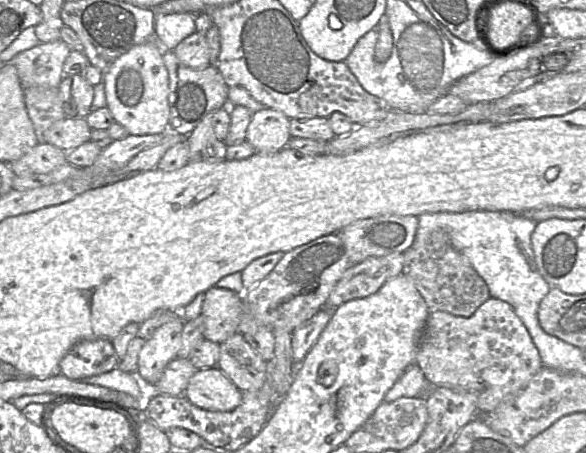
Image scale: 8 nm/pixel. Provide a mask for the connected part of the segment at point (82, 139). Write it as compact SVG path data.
M66 117L45 131L44 141L67 152L89 141L91 130L85 118Z

